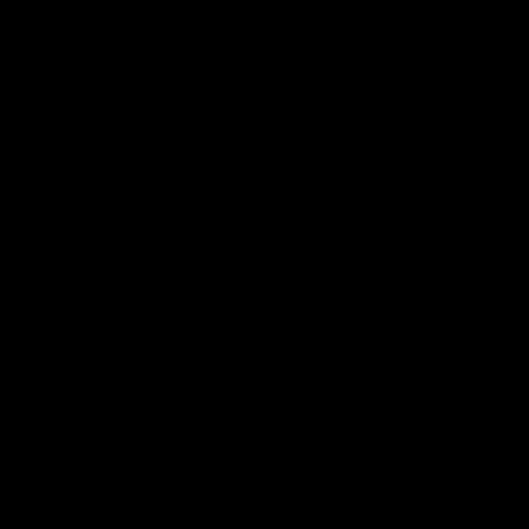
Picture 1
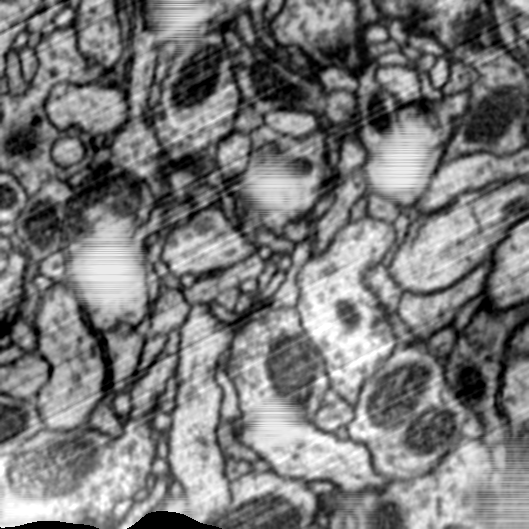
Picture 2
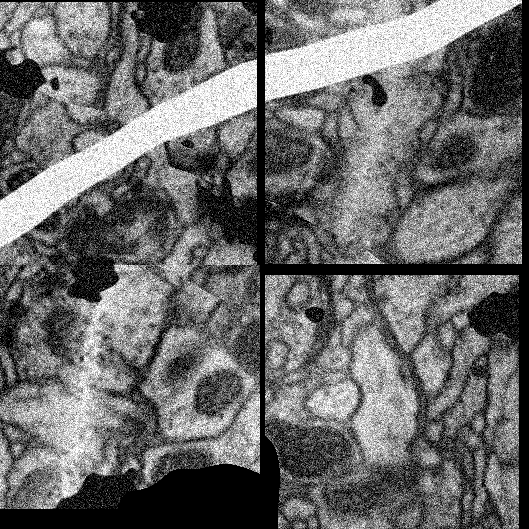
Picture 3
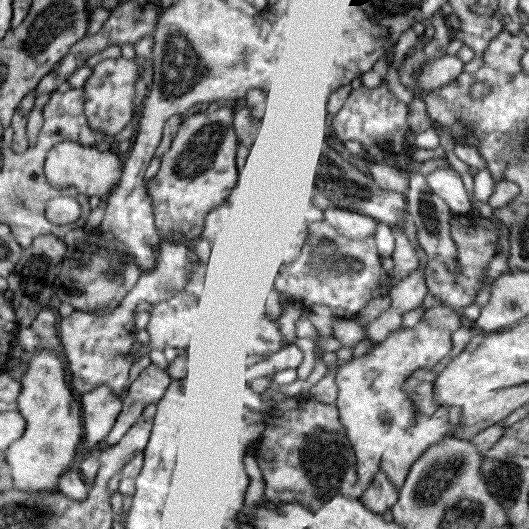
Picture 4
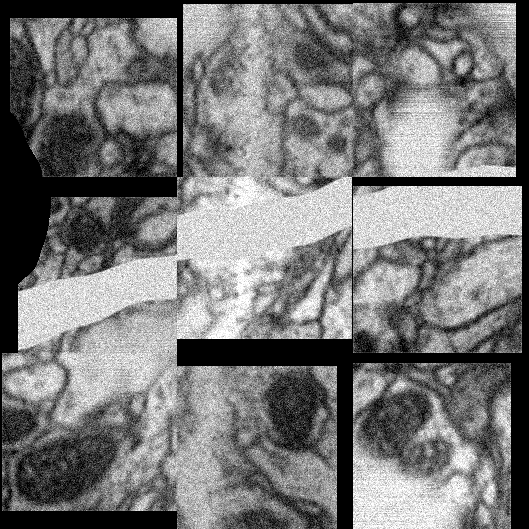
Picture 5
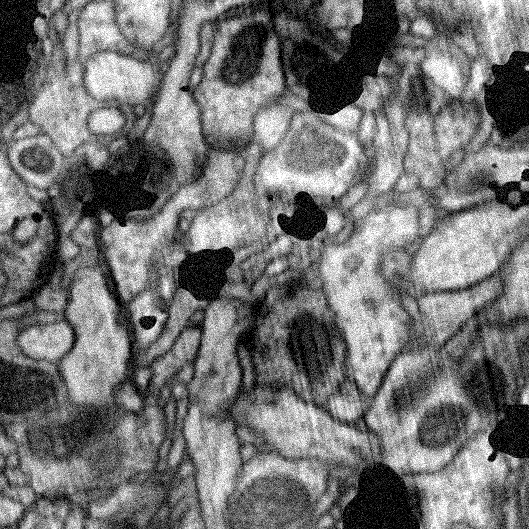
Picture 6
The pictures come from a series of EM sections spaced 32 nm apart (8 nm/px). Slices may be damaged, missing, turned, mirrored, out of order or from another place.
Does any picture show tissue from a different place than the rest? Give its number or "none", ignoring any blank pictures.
none

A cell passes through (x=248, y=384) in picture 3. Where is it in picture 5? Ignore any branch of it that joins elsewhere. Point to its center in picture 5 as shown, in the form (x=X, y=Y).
(x=406, y=446)

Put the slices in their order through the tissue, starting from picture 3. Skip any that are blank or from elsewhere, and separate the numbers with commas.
3, 6, 4, 2, 5

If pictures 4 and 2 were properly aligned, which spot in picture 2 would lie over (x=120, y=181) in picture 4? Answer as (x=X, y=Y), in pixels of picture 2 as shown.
(x=123, y=116)

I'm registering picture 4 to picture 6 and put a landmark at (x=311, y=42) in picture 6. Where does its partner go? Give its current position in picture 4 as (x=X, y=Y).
(x=328, y=152)

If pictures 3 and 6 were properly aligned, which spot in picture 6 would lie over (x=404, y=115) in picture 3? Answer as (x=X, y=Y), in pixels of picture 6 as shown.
(x=437, y=143)

